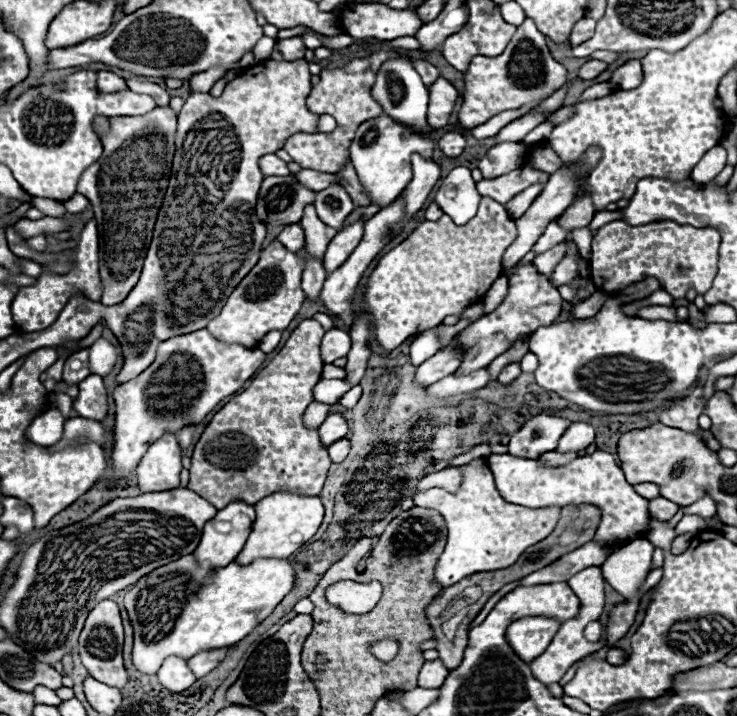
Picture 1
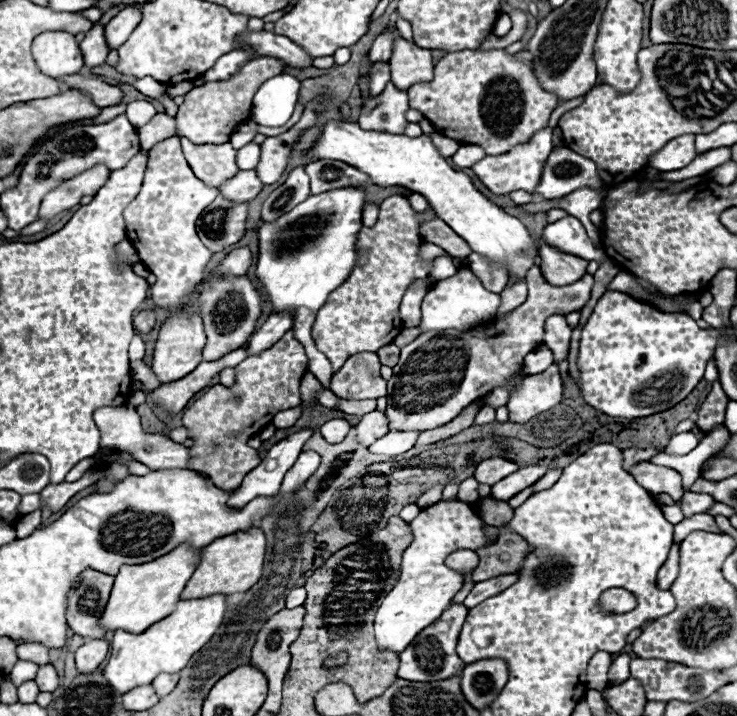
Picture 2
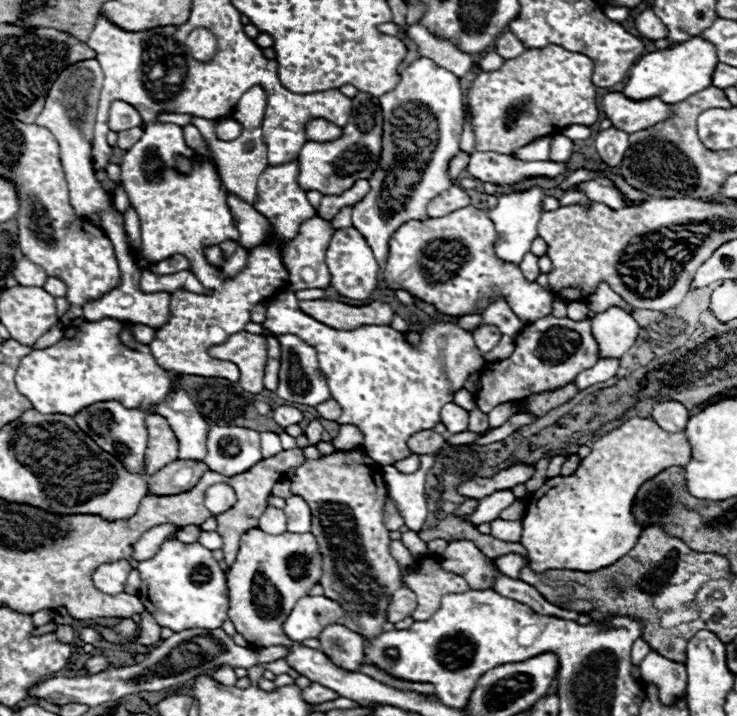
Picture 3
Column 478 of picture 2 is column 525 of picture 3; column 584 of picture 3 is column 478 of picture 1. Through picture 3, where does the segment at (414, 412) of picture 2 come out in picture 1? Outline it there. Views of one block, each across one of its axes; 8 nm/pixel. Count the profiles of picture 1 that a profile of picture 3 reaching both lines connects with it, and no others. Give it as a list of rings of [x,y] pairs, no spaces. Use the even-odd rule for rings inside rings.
[[[534,264],[518,266],[514,274],[508,278],[508,294],[504,302],[494,312],[478,318],[458,334],[456,340],[464,346],[464,358],[458,368],[458,374],[486,368],[496,356],[506,352],[518,338],[522,338],[522,334],[532,334],[536,328],[552,324],[560,310],[562,310],[560,292],[548,282],[548,278],[542,276],[534,268]]]

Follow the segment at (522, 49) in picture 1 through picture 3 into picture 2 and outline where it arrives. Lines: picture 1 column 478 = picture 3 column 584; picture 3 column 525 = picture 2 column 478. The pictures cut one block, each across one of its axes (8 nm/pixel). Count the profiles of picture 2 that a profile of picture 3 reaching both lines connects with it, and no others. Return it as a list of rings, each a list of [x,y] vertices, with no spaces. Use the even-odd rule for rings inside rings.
[[[504,50],[450,52],[434,66],[434,78],[430,82],[418,82],[408,88],[408,98],[410,108],[418,110],[424,118],[428,118],[442,136],[448,136],[460,144],[482,146],[488,156],[504,154],[512,150],[512,146],[528,142],[538,130],[546,128],[548,118],[558,104],[554,94],[544,92],[540,84],[536,84],[536,76],[532,72],[532,58],[526,50],[512,56]]]

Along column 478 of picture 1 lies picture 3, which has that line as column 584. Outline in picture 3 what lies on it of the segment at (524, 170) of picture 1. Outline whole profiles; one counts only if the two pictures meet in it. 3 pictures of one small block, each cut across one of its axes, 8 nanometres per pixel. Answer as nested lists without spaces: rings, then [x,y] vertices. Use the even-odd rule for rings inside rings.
[[[594,178],[588,182],[580,182],[580,184],[576,184],[576,188],[582,190],[590,200],[604,202],[610,208],[624,208],[620,192],[614,188],[612,180],[608,180],[608,178]]]

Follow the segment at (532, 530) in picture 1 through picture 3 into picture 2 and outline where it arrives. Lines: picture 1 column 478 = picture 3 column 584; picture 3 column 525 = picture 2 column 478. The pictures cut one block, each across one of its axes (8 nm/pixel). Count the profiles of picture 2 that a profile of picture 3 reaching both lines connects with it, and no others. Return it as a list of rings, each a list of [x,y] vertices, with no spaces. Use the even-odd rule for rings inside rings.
[[[448,500],[422,508],[422,512],[410,522],[414,540],[402,554],[400,578],[376,612],[374,632],[378,650],[390,650],[394,654],[400,654],[406,644],[410,644],[418,636],[418,632],[438,620],[438,616],[450,606],[454,594],[462,588],[464,578],[460,572],[454,572],[444,564],[446,556],[460,548],[476,550],[480,546],[492,544],[492,540],[488,540],[482,532],[484,522],[476,514],[478,512],[472,504]]]

